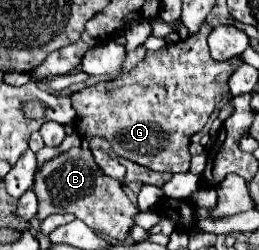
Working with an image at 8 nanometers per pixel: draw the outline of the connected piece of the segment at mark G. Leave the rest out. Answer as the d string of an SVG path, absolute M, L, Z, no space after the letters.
M203 23L197 35L165 45L159 51L149 51L133 71L115 81L105 81L75 93L77 135L83 139L91 135L107 137L115 155L149 167L151 171L187 173L191 165L191 137L205 127L217 103L229 95L227 81L241 65L239 59L219 63L209 55L209 31L211 27Z

